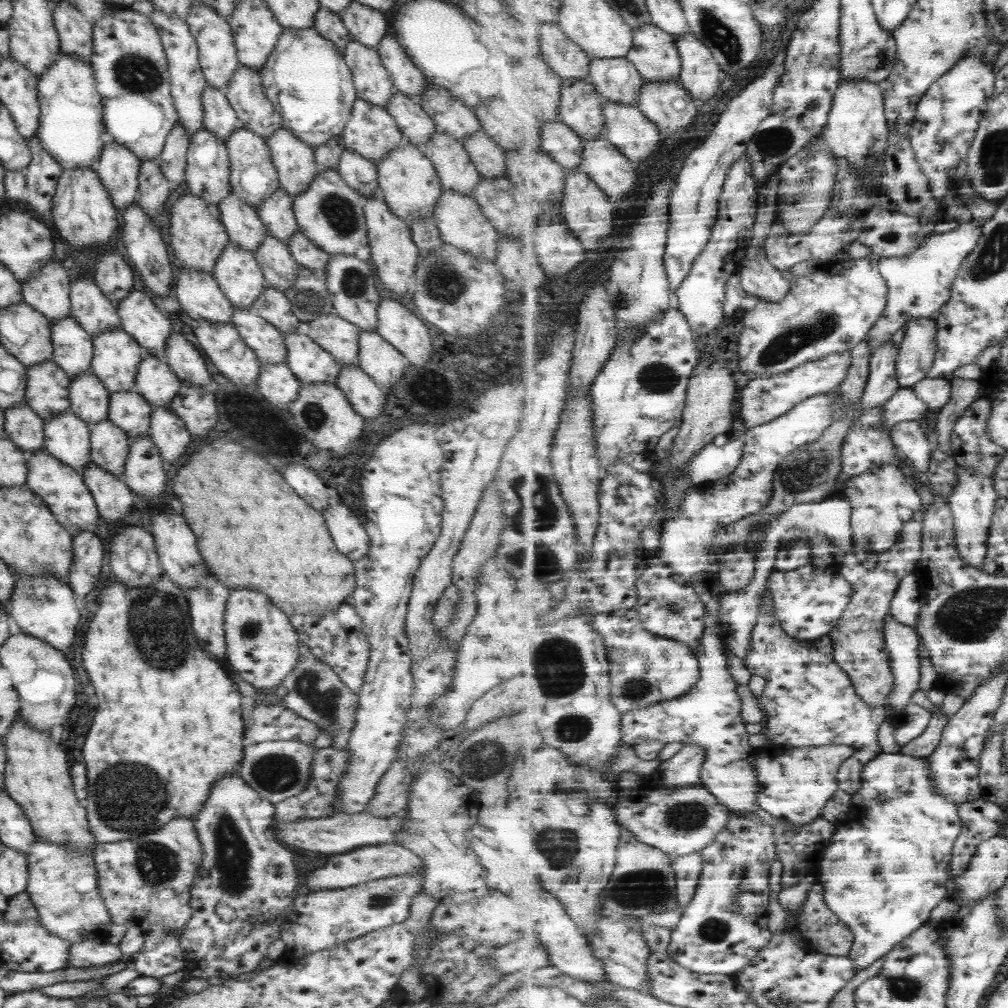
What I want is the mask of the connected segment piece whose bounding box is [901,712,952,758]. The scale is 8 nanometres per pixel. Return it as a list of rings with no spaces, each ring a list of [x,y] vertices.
[[[934,713],[932,722],[928,730],[913,740],[912,743],[905,744],[901,749],[901,753],[906,753],[908,756],[915,756],[916,758],[929,758],[937,750],[938,745],[942,742],[943,734],[946,726],[951,721],[951,717],[942,717],[942,713]]]

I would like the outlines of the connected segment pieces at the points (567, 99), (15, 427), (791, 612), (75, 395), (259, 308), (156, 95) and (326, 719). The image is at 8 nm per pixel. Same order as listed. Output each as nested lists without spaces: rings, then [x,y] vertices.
[[[565,79],[560,117],[581,133],[584,140],[596,141],[606,128],[605,103],[590,79]]]
[[[24,402],[4,411],[4,430],[9,439],[29,456],[43,448],[43,420]]]
[[[819,557],[794,572],[774,572],[769,580],[769,590],[776,600],[778,614],[785,631],[803,641],[814,641],[829,635],[841,624],[845,610],[853,602],[856,588],[841,573],[842,564],[826,565]]]
[[[92,370],[69,378],[68,412],[92,426],[108,417],[110,394]]]
[[[265,284],[262,294],[256,299],[252,310],[270,324],[273,324],[284,336],[296,333],[301,320],[292,312],[291,302],[284,292]]]
[[[115,7],[110,14],[102,16],[93,26],[92,54],[89,60],[96,77],[96,90],[103,106],[103,121],[114,141],[130,149],[140,160],[158,158],[166,137],[179,116],[171,95],[168,61],[157,27],[151,20],[130,7]]]
[[[299,640],[297,668],[284,679],[283,686],[288,690],[283,704],[298,716],[315,722],[323,731],[333,736],[330,747],[346,749],[348,739],[355,725],[355,712],[359,707],[358,695],[346,686],[332,668],[317,658],[306,644]]]

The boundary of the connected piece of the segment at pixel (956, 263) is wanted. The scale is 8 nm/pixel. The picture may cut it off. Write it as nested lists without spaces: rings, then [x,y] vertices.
[[[960,222],[960,226],[946,233],[935,233],[934,236],[927,238],[925,243],[912,254],[906,256],[882,257],[881,271],[886,277],[889,284],[889,303],[885,314],[874,325],[874,329],[870,332],[868,340],[870,340],[870,349],[872,353],[882,349],[884,343],[893,340],[895,334],[902,331],[906,327],[906,323],[914,317],[931,317],[936,316],[939,310],[950,302],[952,298],[952,287],[959,277],[960,269],[964,261],[974,252],[979,245],[983,227],[977,222]]]

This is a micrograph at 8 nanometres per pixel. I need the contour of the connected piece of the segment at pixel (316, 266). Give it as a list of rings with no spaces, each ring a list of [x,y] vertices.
[[[297,230],[287,243],[290,254],[299,266],[314,270],[319,276],[326,276],[330,255],[318,248],[307,236]]]

